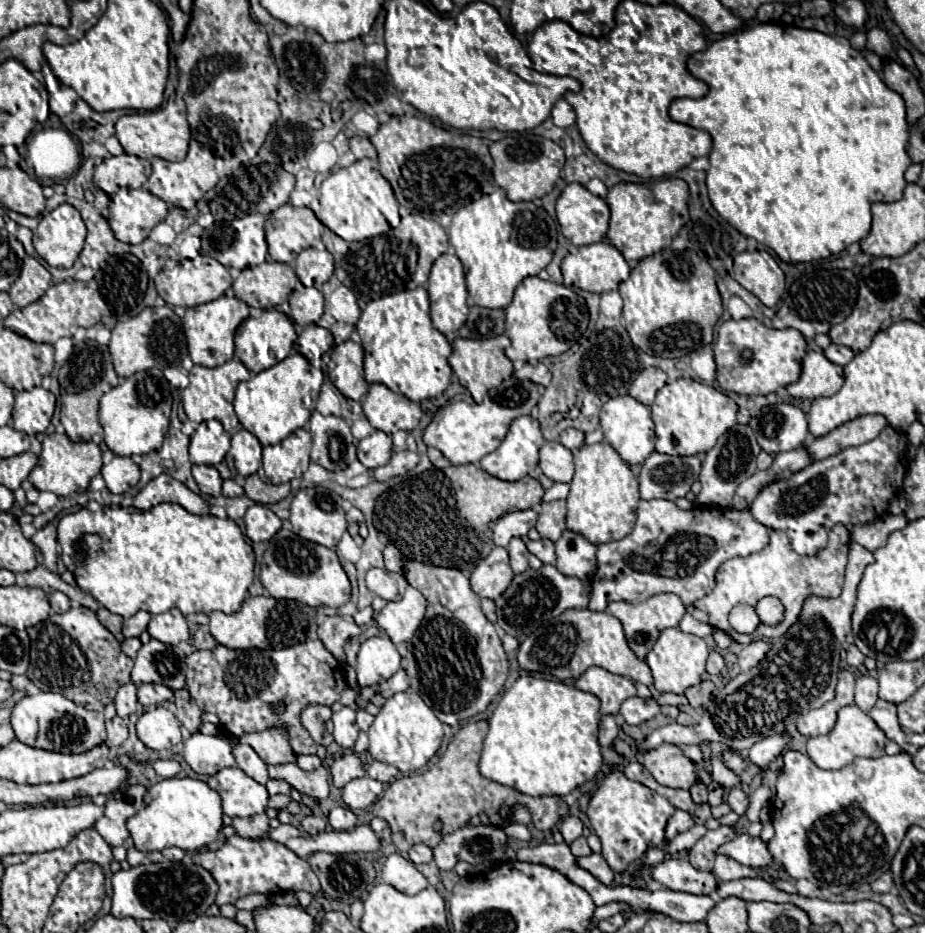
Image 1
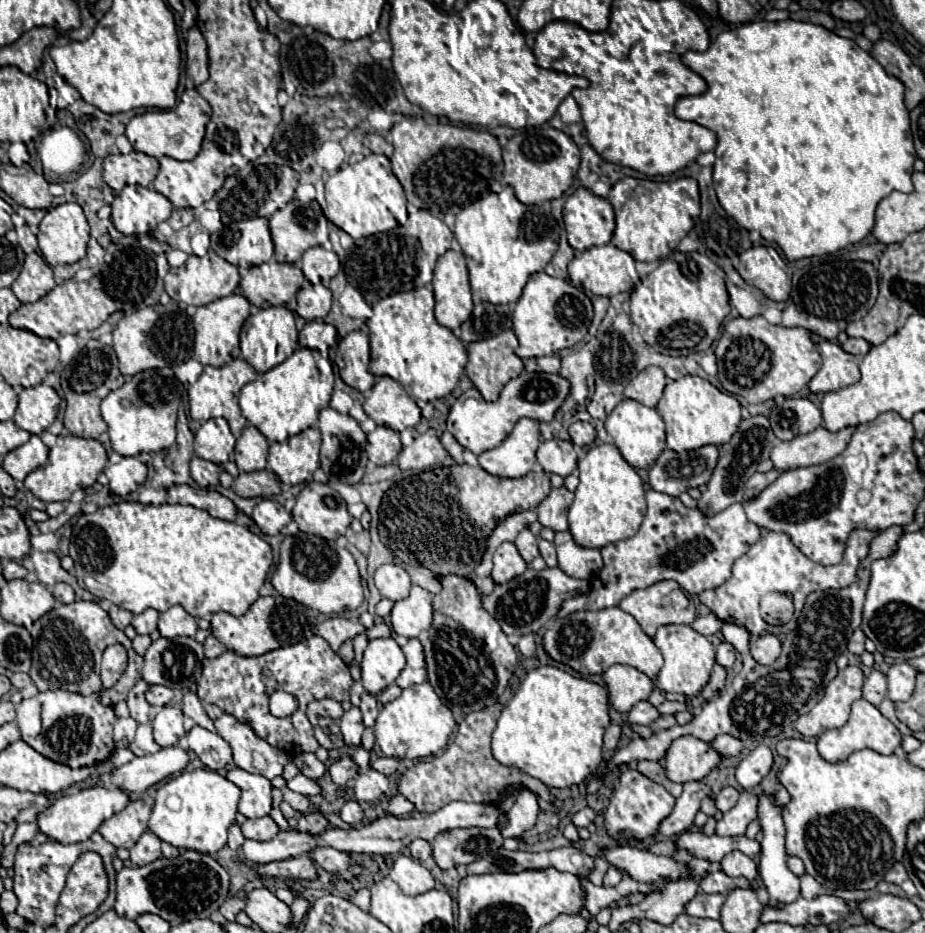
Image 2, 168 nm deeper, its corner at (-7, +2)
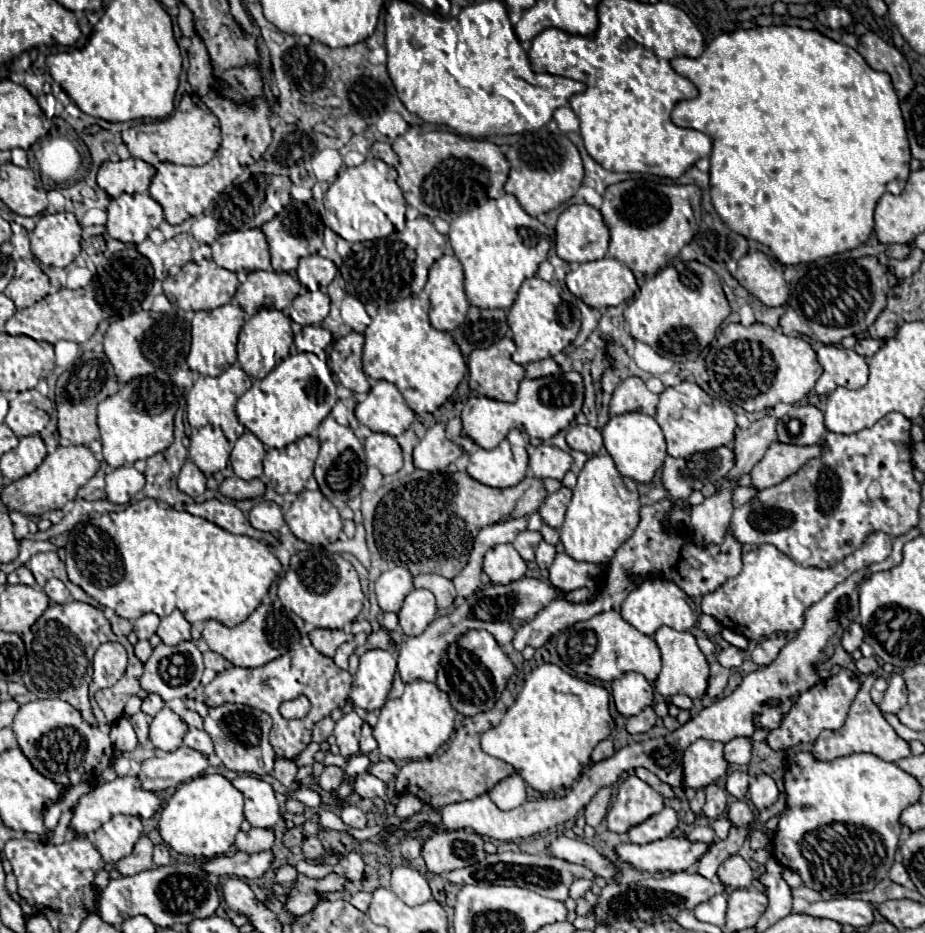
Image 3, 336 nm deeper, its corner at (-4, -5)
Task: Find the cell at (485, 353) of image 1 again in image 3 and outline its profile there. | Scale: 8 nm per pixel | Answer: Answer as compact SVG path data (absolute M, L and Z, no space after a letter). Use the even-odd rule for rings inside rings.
M502 338L484 350L472 350L468 356L470 390L500 402L514 402L524 368L512 360L516 346L510 338Z

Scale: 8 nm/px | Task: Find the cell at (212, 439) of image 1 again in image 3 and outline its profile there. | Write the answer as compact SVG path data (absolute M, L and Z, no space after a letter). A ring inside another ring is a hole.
M204 426L198 428L190 436L190 460L206 474L214 474L224 470L230 458L230 442L226 440L224 432L218 426Z

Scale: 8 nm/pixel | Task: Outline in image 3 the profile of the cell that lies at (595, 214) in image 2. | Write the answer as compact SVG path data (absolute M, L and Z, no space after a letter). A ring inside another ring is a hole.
M570 204L560 216L556 224L556 254L566 262L590 262L600 260L606 256L610 242L608 226L604 224L604 218L600 210L588 204Z

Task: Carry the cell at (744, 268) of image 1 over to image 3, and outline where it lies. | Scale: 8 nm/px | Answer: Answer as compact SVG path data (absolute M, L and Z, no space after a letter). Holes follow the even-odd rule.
M752 252L738 260L738 272L734 278L762 304L784 306L790 288L784 280L782 268L777 270L773 265L764 252Z

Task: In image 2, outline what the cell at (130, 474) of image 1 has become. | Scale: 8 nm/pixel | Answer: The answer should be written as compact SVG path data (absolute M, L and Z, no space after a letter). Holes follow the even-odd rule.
M123 457L117 465L109 465L105 469L105 475L109 477L111 491L115 495L127 497L145 483L147 465L141 463L137 457Z

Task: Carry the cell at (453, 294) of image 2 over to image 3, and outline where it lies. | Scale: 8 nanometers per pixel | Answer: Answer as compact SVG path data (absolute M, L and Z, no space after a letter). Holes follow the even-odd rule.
M442 256L432 264L424 290L430 296L430 318L436 330L450 332L464 322L471 304L462 282L464 270L456 256Z

